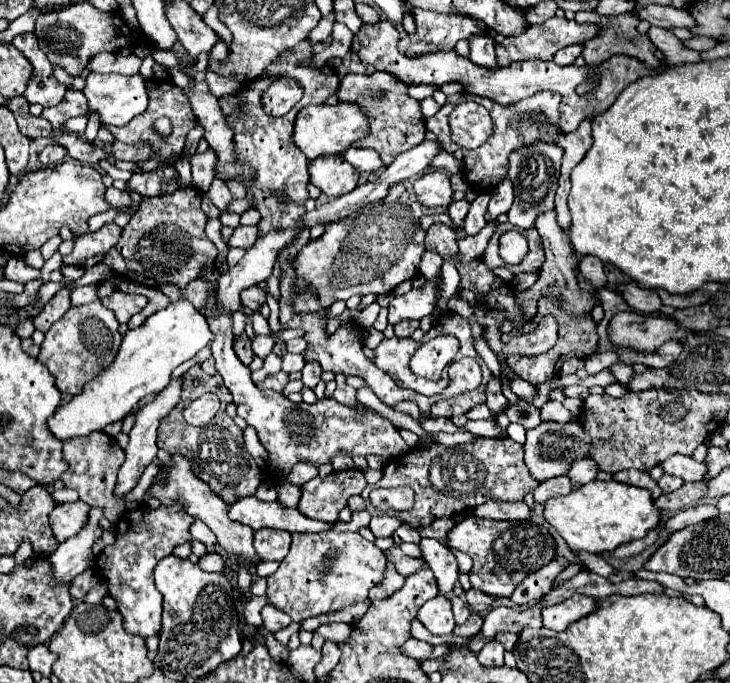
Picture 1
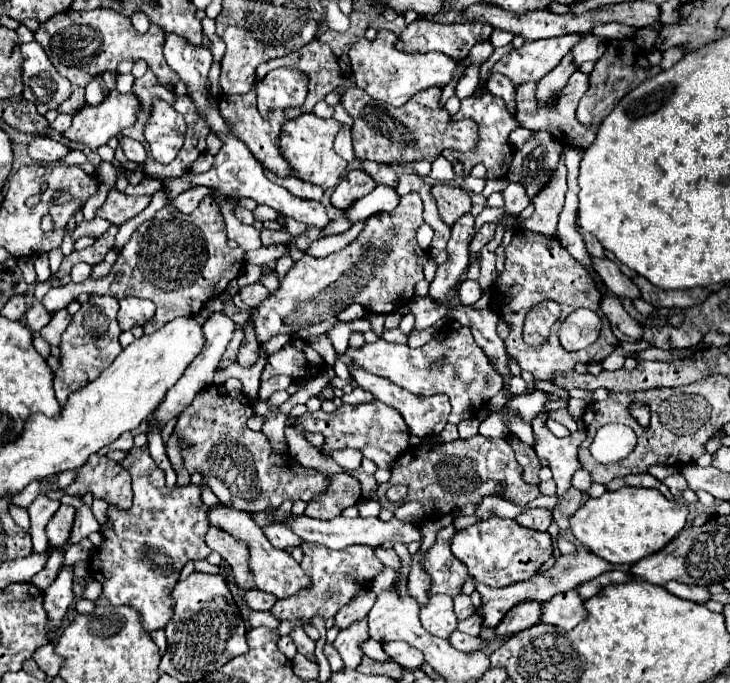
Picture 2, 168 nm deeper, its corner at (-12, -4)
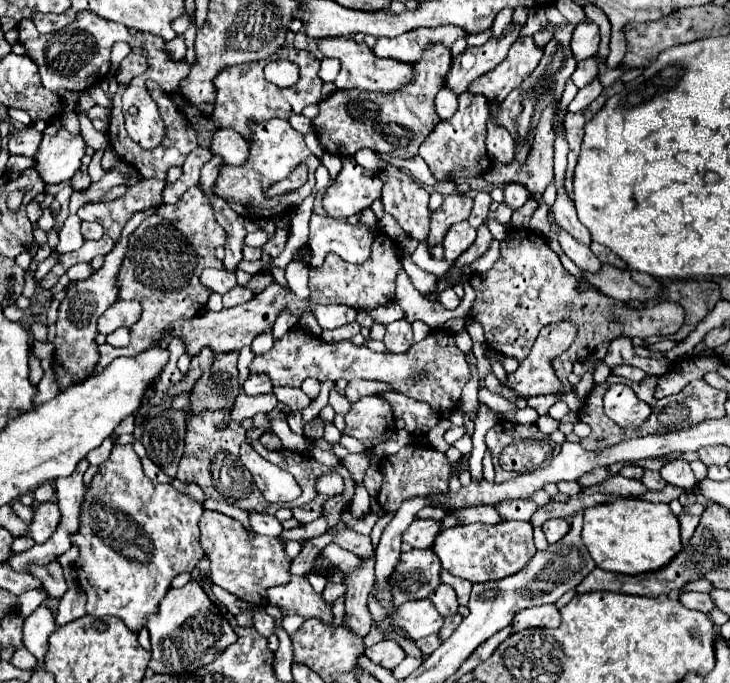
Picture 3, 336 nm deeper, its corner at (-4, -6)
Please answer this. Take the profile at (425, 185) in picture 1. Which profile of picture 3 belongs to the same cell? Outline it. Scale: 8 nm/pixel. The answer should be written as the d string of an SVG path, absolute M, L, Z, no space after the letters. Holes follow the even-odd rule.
M450 193L444 197L444 203L432 213L432 221L430 221L430 233L432 233L432 241L428 245L440 245L446 231L458 223L464 221L470 215L472 209L472 197L468 195L460 195L460 193Z

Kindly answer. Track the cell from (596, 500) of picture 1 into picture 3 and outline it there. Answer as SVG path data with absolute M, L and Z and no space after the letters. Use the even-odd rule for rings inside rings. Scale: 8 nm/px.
M620 497L612 503L584 509L582 541L600 569L638 575L664 567L680 551L680 523L666 503Z

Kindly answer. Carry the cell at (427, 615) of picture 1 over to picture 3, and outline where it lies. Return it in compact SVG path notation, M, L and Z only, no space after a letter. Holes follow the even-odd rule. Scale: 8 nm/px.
M420 599L400 605L400 617L396 617L396 625L406 629L412 639L424 639L440 631L444 617L436 611L436 605L432 605L430 599Z

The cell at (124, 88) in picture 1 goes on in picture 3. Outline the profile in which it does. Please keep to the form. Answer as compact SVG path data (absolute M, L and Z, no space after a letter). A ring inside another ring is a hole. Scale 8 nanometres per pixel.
M60 129L56 135L44 135L40 153L36 155L36 169L46 183L60 183L72 179L80 169L86 143L82 135L72 135Z

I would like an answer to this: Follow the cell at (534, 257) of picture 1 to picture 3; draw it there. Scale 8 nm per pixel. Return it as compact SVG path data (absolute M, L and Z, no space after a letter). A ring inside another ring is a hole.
M514 227L508 229L506 239L500 243L500 259L494 263L494 267L490 271L486 271L482 275L480 273L474 275L472 287L476 291L476 301L472 305L472 317L482 325L488 347L504 353L506 357L514 357L518 363L522 363L528 357L528 353L538 337L538 331L546 323L558 321L558 319L572 319L572 323L578 325L580 333L578 333L576 341L572 343L572 349L566 351L564 355L560 355L560 359L558 359L558 379L562 383L568 383L566 377L572 373L574 361L586 361L598 343L610 343L612 339L616 339L620 335L642 337L642 339L646 339L650 335L668 337L668 335L674 335L684 325L684 309L672 301L660 301L654 307L644 307L644 309L630 309L630 307L626 307L626 303L612 301L610 297L602 295L596 287L578 291L578 279L564 269L564 265L560 263L560 257L548 247L548 241L532 229L514 229Z

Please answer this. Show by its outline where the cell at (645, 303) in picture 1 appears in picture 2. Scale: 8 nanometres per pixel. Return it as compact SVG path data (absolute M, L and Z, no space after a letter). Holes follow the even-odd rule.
M592 257L592 267L602 277L604 285L608 289L612 289L612 293L616 293L618 297L630 297L630 299L638 299L640 297L636 285L610 259Z

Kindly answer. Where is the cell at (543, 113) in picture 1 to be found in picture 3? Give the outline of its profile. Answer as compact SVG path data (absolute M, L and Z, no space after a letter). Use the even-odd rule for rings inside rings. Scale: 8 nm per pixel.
M462 93L458 97L458 111L436 125L436 129L426 137L420 147L420 157L428 163L434 177L438 181L456 181L462 177L482 177L492 167L492 161L486 153L484 133L486 121L490 113L490 103L484 95L476 93Z

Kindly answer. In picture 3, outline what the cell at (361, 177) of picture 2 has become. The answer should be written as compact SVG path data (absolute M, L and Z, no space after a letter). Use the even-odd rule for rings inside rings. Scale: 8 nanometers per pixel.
M342 157L342 171L322 197L324 211L334 219L346 219L372 205L382 193L382 181L376 171L364 169L354 157Z

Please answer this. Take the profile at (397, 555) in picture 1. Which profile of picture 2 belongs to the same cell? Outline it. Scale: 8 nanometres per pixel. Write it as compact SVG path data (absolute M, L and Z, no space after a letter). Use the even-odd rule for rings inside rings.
M374 547L374 551L376 551L376 557L378 557L384 565L388 565L388 567L392 567L392 569L398 569L398 567L400 567L400 557L396 555L394 549Z

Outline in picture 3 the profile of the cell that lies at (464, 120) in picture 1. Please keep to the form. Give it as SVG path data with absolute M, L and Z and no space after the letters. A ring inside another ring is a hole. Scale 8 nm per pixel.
M432 45L432 49L424 53L424 59L416 63L416 77L412 79L412 85L400 93L384 95L364 93L360 89L332 93L326 101L320 103L320 113L312 121L320 143L328 153L342 157L356 155L356 151L364 147L398 159L416 157L424 139L440 123L434 99L444 87L450 63L450 49L444 49L444 45Z

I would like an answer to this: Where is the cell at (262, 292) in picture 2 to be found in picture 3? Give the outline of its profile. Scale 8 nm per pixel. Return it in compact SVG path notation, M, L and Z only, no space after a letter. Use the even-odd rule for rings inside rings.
M236 285L236 287L232 287L228 293L224 293L222 303L224 303L224 307L234 307L234 305L242 305L242 303L250 301L252 297L254 297L254 293L252 293L248 287Z

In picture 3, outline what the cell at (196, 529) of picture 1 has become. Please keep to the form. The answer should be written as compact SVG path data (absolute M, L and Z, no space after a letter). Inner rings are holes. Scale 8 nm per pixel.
M204 511L200 517L200 545L206 557L212 561L210 565L210 579L214 585L242 597L254 605L266 605L264 593L272 585L288 583L288 569L290 559L284 553L278 537L260 537L258 533L250 537L240 521L218 513L218 511Z

